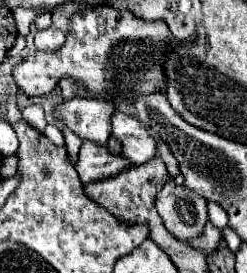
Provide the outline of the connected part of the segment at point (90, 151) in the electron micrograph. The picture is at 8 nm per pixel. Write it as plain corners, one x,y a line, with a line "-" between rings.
83,141
81,151
79,151
79,161
75,165
81,177
81,183
113,177
127,167
131,165
123,161
123,155
115,155
107,149
107,145
95,145
93,141

